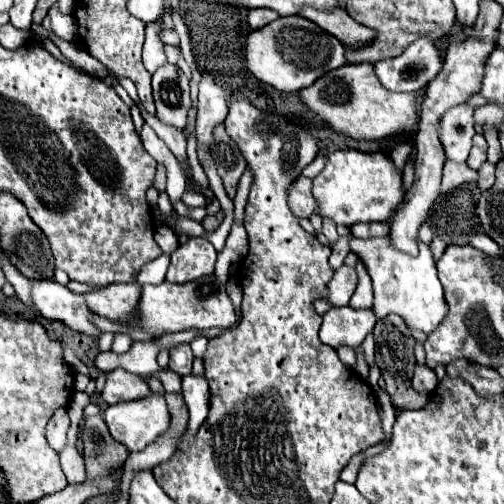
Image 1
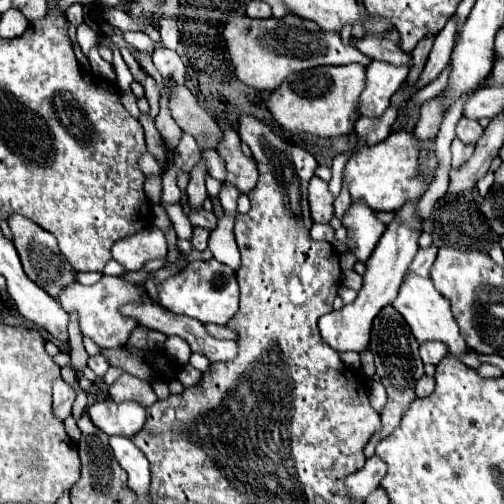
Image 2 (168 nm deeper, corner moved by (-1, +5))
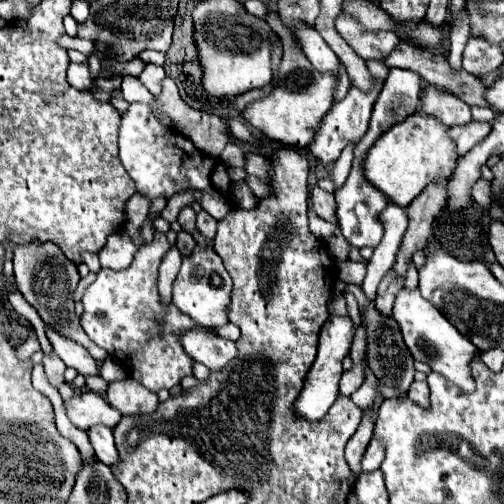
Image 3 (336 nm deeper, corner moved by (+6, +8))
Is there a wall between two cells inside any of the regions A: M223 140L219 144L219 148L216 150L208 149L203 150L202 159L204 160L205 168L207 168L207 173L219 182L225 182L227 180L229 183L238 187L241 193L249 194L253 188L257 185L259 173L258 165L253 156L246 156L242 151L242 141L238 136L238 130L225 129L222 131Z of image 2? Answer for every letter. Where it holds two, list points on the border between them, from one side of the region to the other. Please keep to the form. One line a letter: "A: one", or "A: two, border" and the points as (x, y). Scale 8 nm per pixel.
A: two, border (216, 149), (225, 163), (226, 179)

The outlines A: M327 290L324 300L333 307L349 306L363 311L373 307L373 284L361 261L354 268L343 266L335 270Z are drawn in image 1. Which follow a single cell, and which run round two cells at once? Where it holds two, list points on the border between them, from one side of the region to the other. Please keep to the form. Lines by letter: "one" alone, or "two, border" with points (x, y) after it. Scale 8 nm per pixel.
A: two, border (355, 266), (358, 280), (349, 299), (349, 305)

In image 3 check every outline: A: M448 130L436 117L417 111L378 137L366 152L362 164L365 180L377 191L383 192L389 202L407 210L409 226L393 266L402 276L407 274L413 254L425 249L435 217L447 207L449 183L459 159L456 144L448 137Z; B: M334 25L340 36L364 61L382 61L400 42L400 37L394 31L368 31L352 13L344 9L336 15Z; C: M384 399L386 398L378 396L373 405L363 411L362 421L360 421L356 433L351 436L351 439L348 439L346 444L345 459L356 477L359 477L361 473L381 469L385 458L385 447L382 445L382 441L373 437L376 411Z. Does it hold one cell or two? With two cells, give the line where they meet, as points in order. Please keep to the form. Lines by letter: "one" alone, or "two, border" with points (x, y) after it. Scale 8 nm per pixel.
A: two, border (450, 176), (438, 176), (435, 178), (405, 207)
B: one
C: two, border (372, 436), (359, 462), (361, 472)

